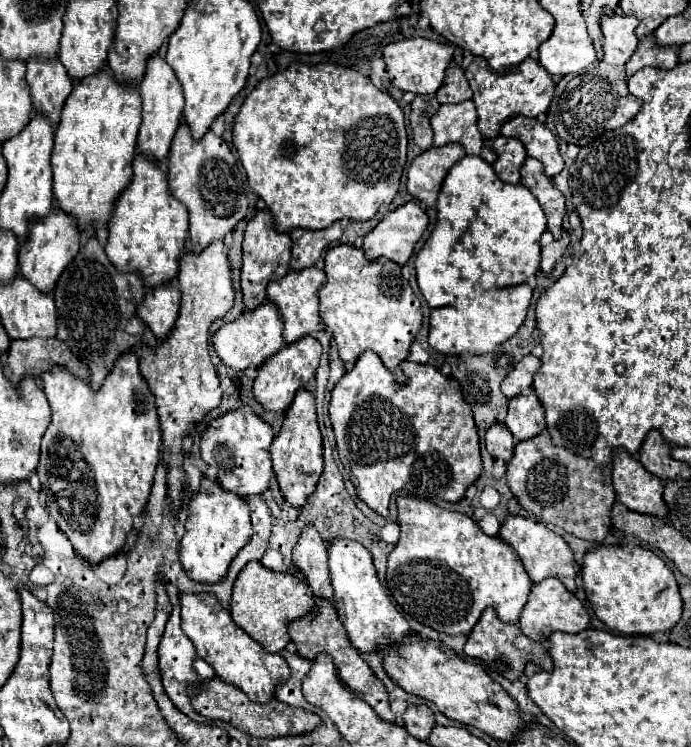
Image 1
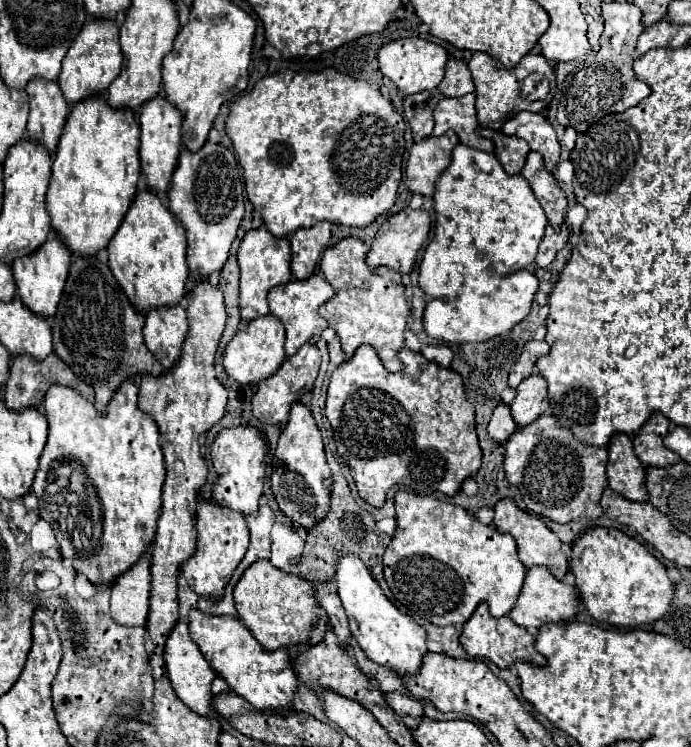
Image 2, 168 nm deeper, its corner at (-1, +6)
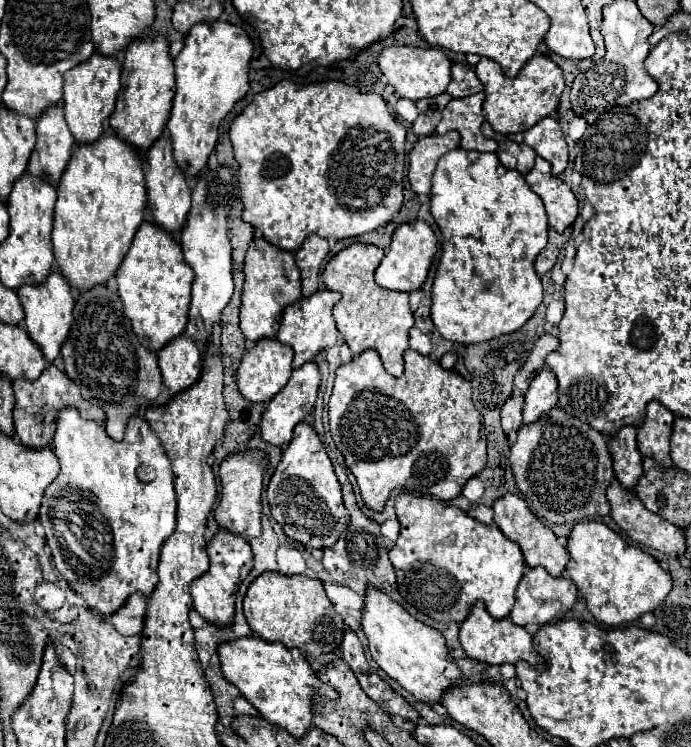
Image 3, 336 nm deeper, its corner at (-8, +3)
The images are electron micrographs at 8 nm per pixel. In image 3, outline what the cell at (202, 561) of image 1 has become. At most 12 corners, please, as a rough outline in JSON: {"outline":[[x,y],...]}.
{"outline":[[221,530],[209,570],[191,584],[193,608],[229,626],[237,586],[253,568],[245,538]]}

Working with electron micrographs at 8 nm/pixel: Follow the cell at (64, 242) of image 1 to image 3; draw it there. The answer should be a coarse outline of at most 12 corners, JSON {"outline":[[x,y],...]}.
{"outline":[[53,270],[21,286],[25,330],[53,362],[73,324],[73,294]]}

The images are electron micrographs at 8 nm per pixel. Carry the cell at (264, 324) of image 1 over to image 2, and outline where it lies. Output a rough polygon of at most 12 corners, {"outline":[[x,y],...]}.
{"outline":[[248,321],[226,345],[226,373],[252,385],[286,359],[282,321]]}

